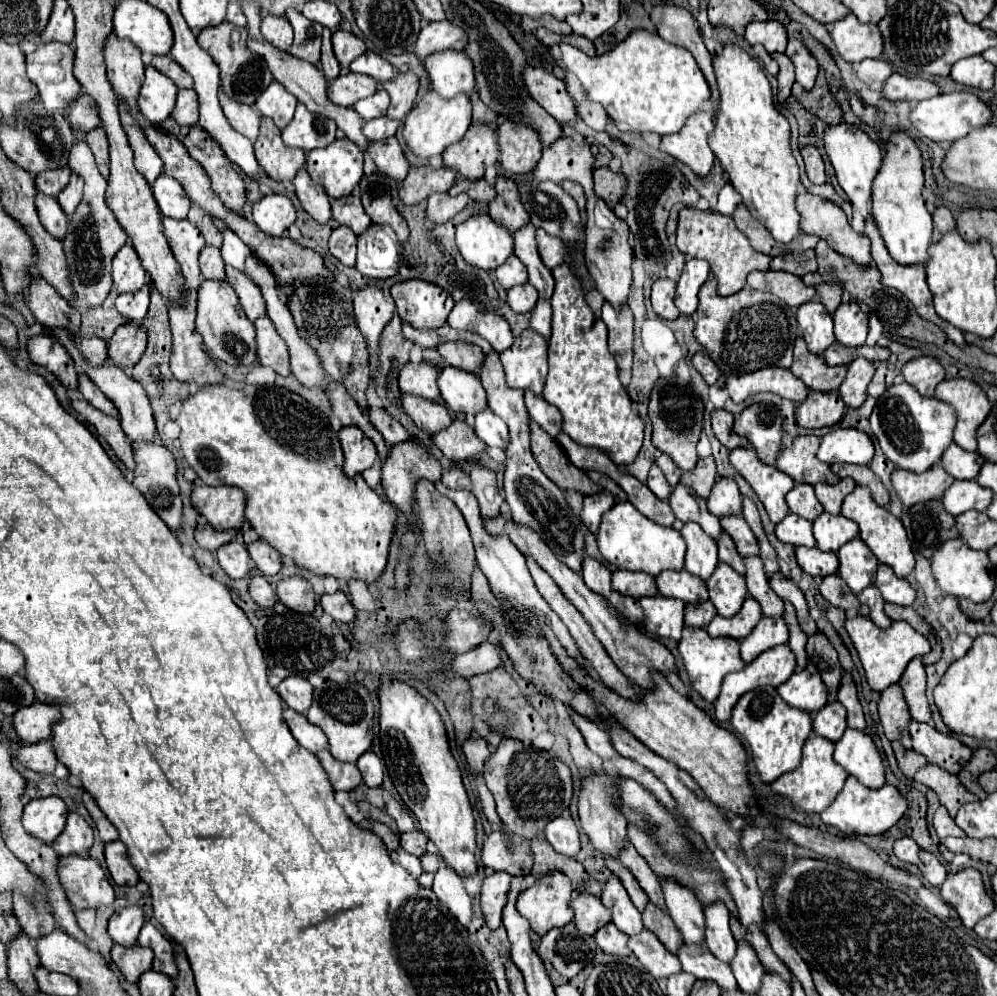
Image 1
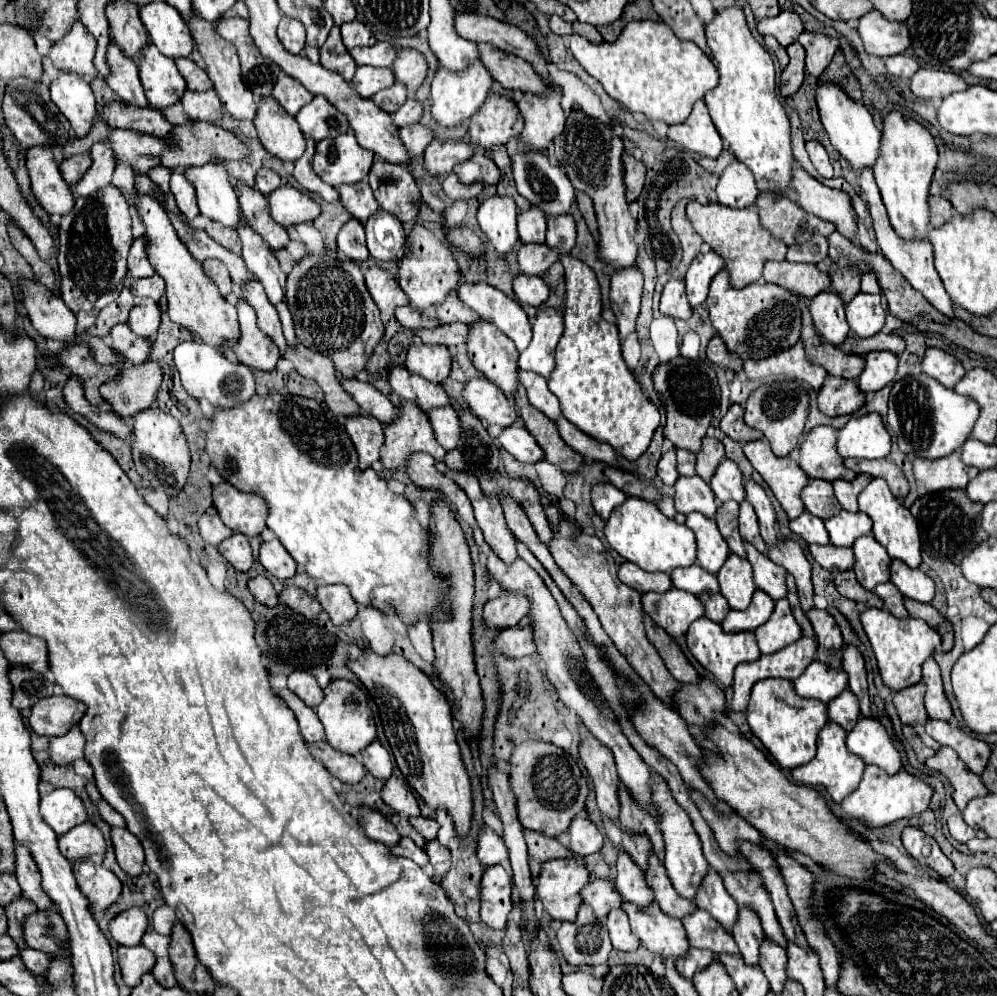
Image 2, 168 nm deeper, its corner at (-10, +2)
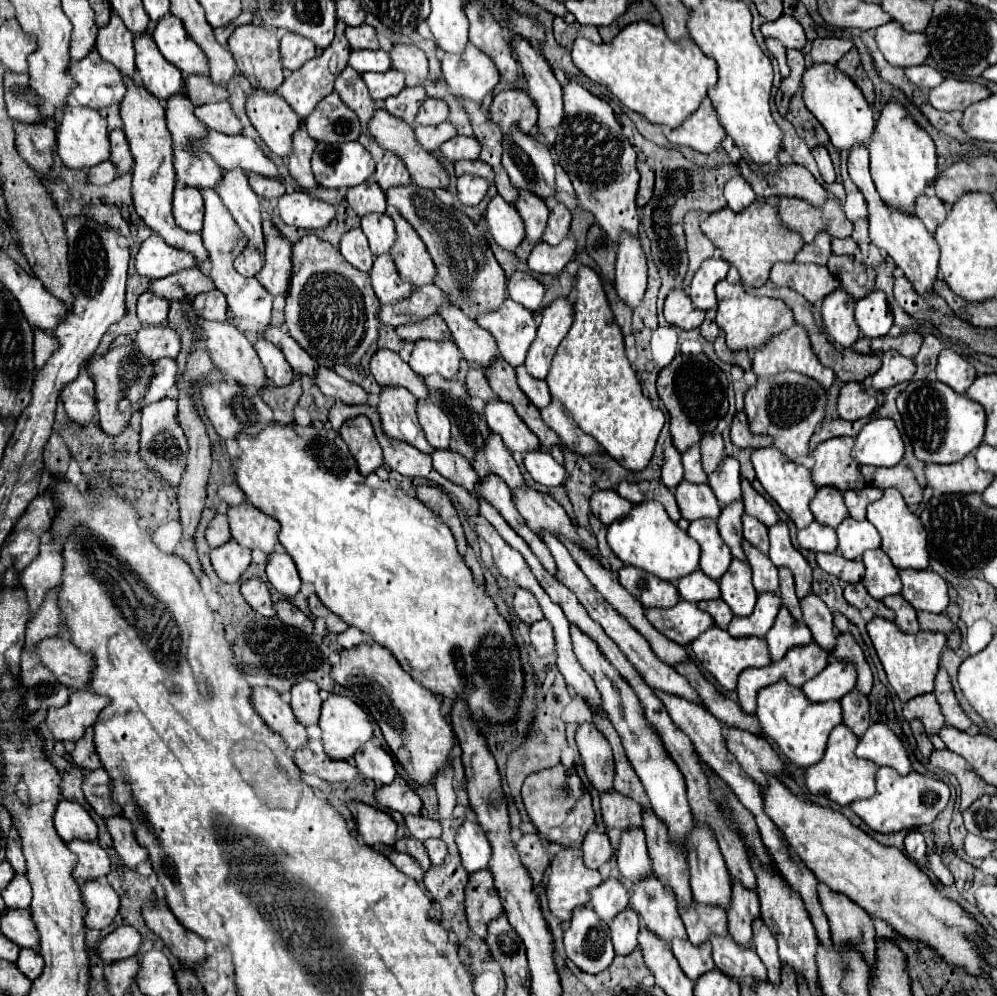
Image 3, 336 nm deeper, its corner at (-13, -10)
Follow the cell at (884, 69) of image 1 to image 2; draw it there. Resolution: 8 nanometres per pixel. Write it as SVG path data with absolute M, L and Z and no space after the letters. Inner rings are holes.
M905 54L889 56L885 58L885 64L887 64L887 70L899 78L911 78L919 70L919 64L911 56L905 56Z

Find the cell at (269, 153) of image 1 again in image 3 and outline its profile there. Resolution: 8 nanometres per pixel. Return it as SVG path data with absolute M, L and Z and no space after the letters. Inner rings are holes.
M254 90L252 98L246 100L246 112L264 144L276 156L288 158L292 154L292 136L300 126L296 112L278 94L264 90Z

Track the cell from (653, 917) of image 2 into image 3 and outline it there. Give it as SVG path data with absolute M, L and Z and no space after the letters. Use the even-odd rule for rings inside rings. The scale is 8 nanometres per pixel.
M654 874L632 888L630 908L640 916L642 926L660 940L672 942L674 938L686 938L676 898Z

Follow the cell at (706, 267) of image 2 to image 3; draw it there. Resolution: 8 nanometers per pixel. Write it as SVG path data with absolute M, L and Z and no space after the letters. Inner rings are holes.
M722 258L704 260L704 264L694 274L694 280L692 280L692 286L690 286L690 300L696 308L700 308L700 310L716 308L718 302L716 302L714 286L716 286L716 282L726 278L728 268L730 268L728 262L722 260Z

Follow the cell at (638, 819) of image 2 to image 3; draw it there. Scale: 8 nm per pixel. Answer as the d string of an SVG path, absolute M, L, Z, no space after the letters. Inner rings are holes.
M594 716L594 724L596 724L596 728L600 728L600 732L604 732L606 740L610 742L612 752L614 752L614 764L616 764L614 792L618 792L622 796L628 796L634 802L638 802L644 810L650 810L648 796L646 796L646 792L644 792L644 788L642 788L636 772L632 770L626 754L624 754L624 748L622 748L618 732L612 728L612 724L610 724L610 720L606 716Z

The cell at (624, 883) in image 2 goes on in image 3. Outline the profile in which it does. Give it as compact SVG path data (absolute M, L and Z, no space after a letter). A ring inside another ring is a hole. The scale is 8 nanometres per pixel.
M630 828L628 832L622 832L620 848L616 854L616 864L618 870L624 878L624 882L636 884L650 876L652 872L652 862L648 858L646 842L644 842L644 832Z

